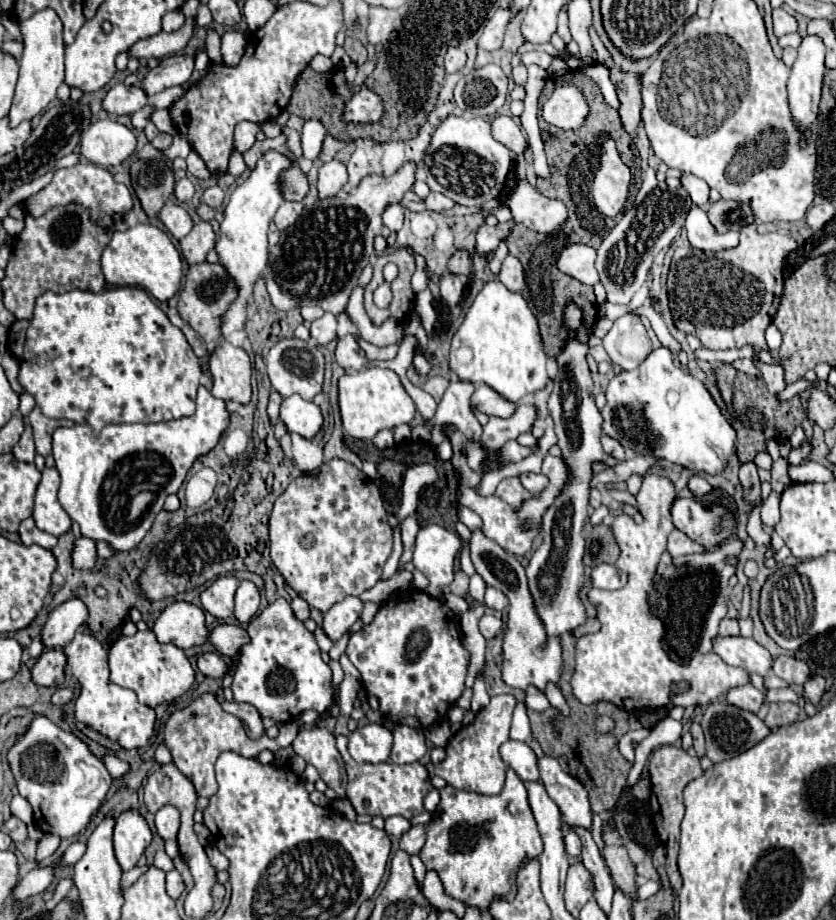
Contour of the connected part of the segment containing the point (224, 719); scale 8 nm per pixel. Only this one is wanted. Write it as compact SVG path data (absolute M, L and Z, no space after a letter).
M202 694L190 706L186 706L170 716L170 720L166 722L166 728L164 728L164 744L172 754L174 766L194 784L196 794L210 798L218 790L218 784L214 778L214 762L222 752L232 750L244 758L256 758L262 750L278 752L282 748L288 748L292 744L292 740L296 738L296 734L298 734L296 722L286 722L284 726L280 726L278 738L272 740L264 734L258 740L250 740L244 732L242 722L236 716L226 714L220 708L214 694Z

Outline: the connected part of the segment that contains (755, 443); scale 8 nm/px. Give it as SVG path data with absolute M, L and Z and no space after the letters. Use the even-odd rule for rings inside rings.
M722 364L714 372L716 372L716 378L718 378L720 394L722 394L724 402L726 402L726 412L728 412L730 424L734 426L734 430L738 434L736 454L738 454L740 464L750 462L756 456L756 452L764 452L768 438L774 438L776 442L788 440L796 426L802 426L806 430L808 438L812 436L812 424L810 424L810 420L806 418L806 414L802 410L800 396L794 396L792 400L780 402L776 398L776 394L768 392L766 384L758 376L748 376L744 372L738 372L730 364ZM730 382L732 382L732 386L730 386Z

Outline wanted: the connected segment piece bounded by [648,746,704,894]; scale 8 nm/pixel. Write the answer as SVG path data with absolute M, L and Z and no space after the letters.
M660 746L652 752L650 756L650 782L652 782L652 794L650 794L650 804L654 810L654 824L656 824L656 832L660 836L660 840L666 846L666 872L670 878L670 886L672 890L678 894L678 890L682 888L682 878L678 874L678 866L676 866L676 856L678 856L678 834L680 834L680 822L684 816L684 804L682 804L682 790L684 786L702 776L702 768L700 768L700 760L696 756L690 756L684 748L676 748L676 746Z

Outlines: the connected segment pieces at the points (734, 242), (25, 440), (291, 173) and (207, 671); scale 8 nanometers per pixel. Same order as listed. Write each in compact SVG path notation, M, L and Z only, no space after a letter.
M692 206L692 210L686 216L686 232L692 248L698 250L710 250L710 252L720 252L728 248L738 246L738 232L732 232L732 240L718 240L716 228L710 224L708 216L704 210L698 206Z
M26 424L26 430L24 430L20 442L14 446L12 454L18 462L34 462L36 450L34 450L34 442L32 442L32 430L30 430L28 424Z
M294 164L294 170L286 170L286 174L288 174L288 186L286 186L286 190L282 188L284 198L286 200L304 200L306 192L309 191L309 185L300 166Z
M208 652L198 656L198 668L208 678L224 678L224 674L232 674L236 670L236 664L224 662L224 658L216 652Z

